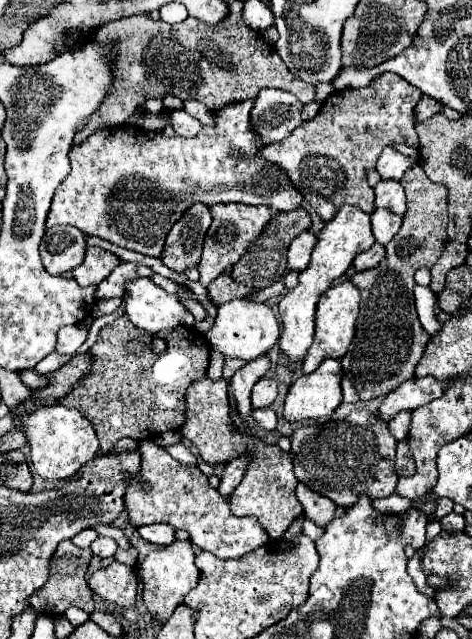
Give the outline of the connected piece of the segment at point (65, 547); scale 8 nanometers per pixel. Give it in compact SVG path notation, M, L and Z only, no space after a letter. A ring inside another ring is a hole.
M62 541L50 559L50 577L48 577L46 585L42 589L38 589L36 593L32 593L28 597L28 603L42 615L62 615L72 605L92 613L96 603L92 599L92 591L90 591L88 583L84 579L90 559L92 559L90 549L78 549L72 545L72 541Z

